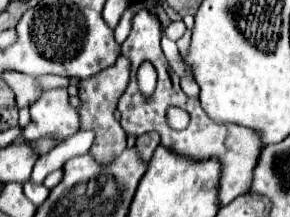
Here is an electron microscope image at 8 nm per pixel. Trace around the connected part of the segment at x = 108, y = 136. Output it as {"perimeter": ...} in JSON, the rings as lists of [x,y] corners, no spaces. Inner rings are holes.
{"perimeter":[[[120,56],[114,66],[102,70],[90,78],[80,80],[80,86],[78,86],[80,130],[92,130],[96,134],[94,142],[90,146],[90,154],[96,162],[100,162],[104,166],[108,166],[126,148],[126,134],[124,134],[120,122],[114,118],[114,108],[116,108],[118,98],[124,92],[124,86],[128,84],[128,80],[130,80],[130,62],[128,62],[128,58]]]}

